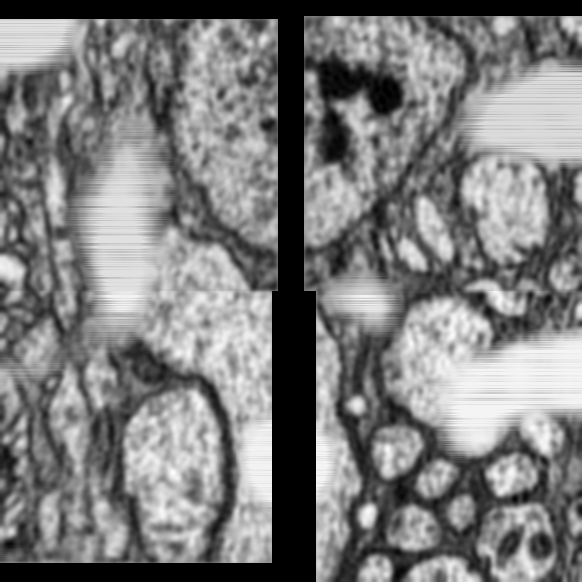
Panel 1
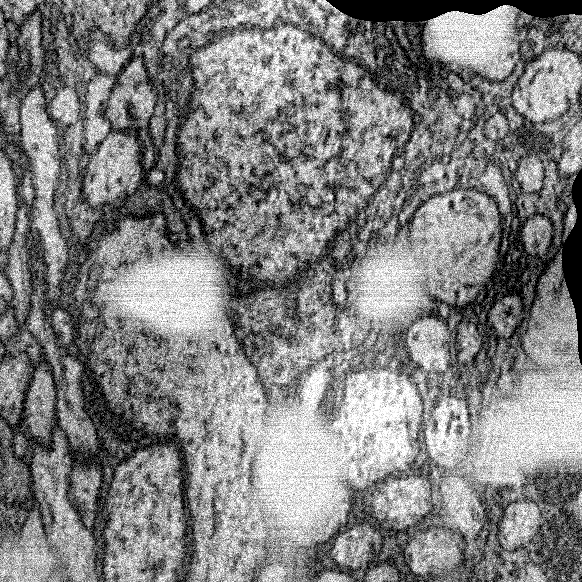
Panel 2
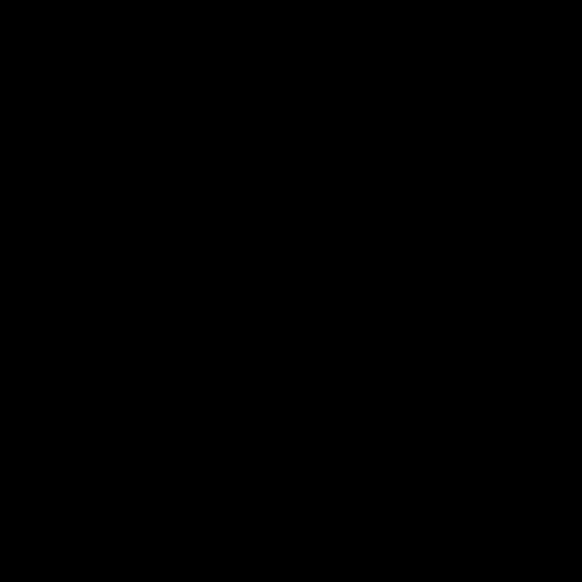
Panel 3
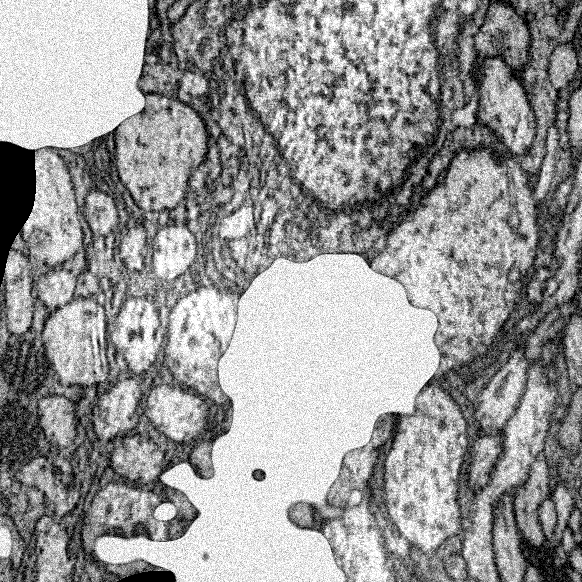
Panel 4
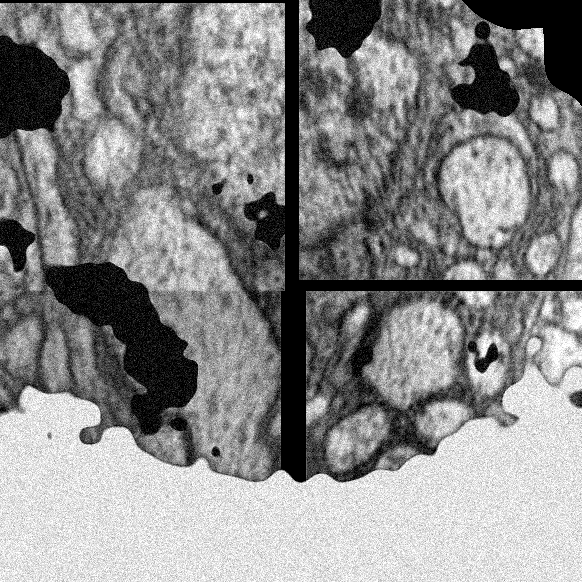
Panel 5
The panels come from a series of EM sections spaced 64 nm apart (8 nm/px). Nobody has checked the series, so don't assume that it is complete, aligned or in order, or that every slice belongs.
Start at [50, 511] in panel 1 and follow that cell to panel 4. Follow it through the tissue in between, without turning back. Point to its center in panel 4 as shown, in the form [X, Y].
[527, 501]

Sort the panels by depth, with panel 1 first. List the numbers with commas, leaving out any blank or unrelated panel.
1, 5, 2, 4

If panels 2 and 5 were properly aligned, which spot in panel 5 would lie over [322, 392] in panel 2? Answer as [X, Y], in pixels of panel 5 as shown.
[366, 327]

